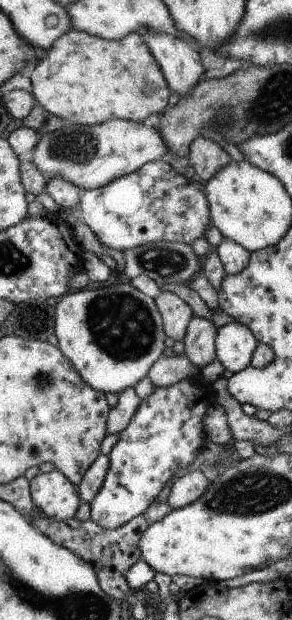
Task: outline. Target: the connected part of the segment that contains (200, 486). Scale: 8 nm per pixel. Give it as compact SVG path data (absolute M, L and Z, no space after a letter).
M192 471L175 479L168 497L170 507L173 510L182 509L194 503L206 491L210 483L211 481L200 471Z

